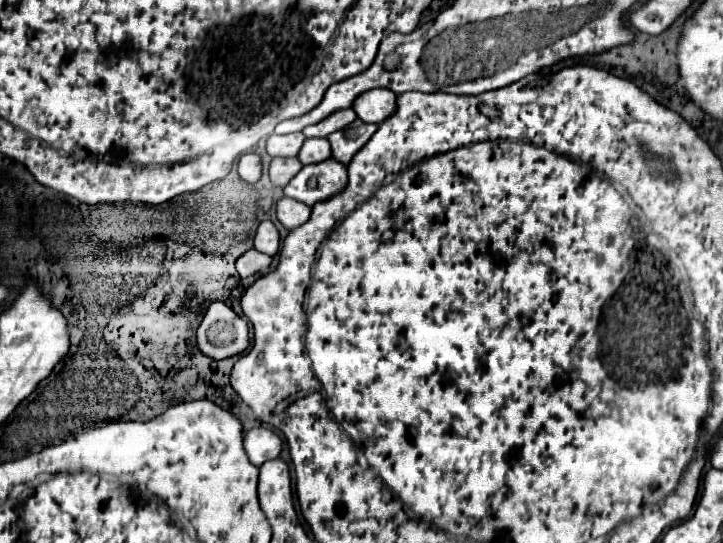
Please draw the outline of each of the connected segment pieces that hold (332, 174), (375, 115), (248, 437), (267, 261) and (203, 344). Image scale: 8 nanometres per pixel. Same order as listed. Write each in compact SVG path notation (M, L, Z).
M325 160L319 164L305 166L295 180L283 188L285 196L295 198L307 206L315 206L317 202L325 202L339 194L347 186L347 168L337 160Z
M377 88L377 90L371 90L371 92L363 92L363 96L359 96L355 100L353 110L363 122L381 124L391 114L395 114L397 96L395 96L395 92L391 92L387 88Z
M253 428L245 434L245 452L255 466L261 466L281 454L281 438L269 428Z
M249 250L237 260L237 272L239 272L241 278L253 276L257 272L265 272L271 266L271 260L273 258L267 256L267 254L261 254L257 250Z
M213 302L205 312L205 318L197 330L197 344L199 350L213 360L239 356L249 348L249 322L244 315L235 314L225 302Z

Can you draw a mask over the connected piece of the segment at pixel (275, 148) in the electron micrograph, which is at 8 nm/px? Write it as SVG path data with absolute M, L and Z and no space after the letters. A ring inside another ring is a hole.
M295 132L295 134L287 134L287 136L273 134L267 140L267 152L271 156L297 156L303 142L305 142L303 132Z

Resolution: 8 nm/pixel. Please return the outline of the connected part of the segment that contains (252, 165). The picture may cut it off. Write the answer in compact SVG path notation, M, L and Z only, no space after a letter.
M247 152L239 160L239 176L245 182L255 184L261 178L261 158L255 152Z

